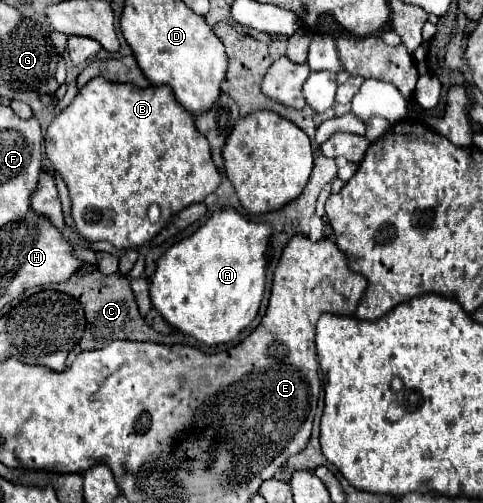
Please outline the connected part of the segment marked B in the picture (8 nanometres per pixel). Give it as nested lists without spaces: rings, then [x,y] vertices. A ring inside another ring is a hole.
[[[93,78],[81,88],[77,98],[49,124],[45,134],[45,152],[53,168],[63,176],[73,202],[73,220],[77,230],[97,242],[107,240],[115,248],[139,248],[147,244],[179,210],[203,202],[207,194],[221,184],[221,172],[211,162],[207,138],[195,130],[191,114],[177,104],[169,86],[137,88],[105,78]],[[159,204],[161,218],[149,222],[147,208]]]

